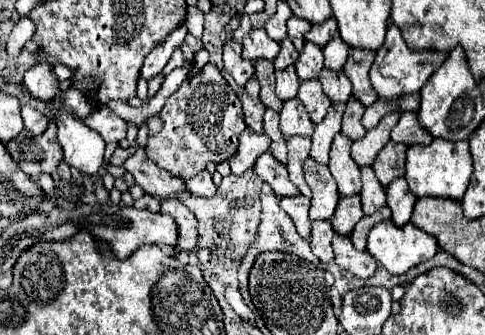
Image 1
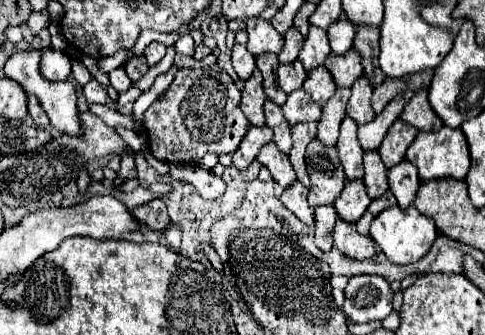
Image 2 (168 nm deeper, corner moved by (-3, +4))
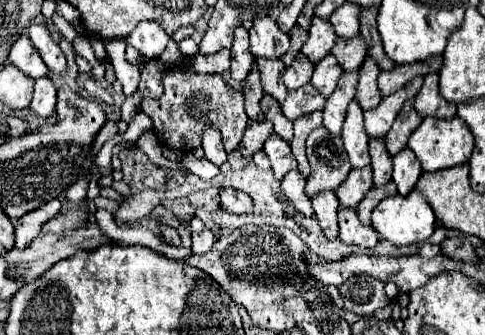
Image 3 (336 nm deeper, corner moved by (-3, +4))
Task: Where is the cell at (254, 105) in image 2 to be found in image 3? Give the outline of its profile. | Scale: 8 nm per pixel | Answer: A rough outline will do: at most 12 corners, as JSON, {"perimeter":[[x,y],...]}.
{"perimeter":[[256,67],[244,79],[246,115],[264,121],[260,101],[264,97]]}

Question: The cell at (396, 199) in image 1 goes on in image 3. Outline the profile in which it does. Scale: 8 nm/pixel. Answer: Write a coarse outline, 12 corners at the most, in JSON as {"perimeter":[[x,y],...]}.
{"perimeter":[[408,147],[394,157],[392,181],[408,195],[422,175]]}

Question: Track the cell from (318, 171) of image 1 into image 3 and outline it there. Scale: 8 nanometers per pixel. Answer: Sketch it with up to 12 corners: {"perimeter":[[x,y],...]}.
{"perimeter":[[308,135],[310,199],[336,191],[350,173],[340,135]]}

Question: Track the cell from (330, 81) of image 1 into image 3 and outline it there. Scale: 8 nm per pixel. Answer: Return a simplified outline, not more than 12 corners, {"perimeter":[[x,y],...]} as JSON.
{"perimeter":[[362,37],[338,39],[330,53],[342,71],[358,71],[366,59]]}

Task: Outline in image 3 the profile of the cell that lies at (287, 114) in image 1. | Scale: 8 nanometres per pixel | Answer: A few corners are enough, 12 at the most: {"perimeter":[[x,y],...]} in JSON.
{"perimeter":[[308,83],[288,93],[286,119],[322,111],[326,99]]}

